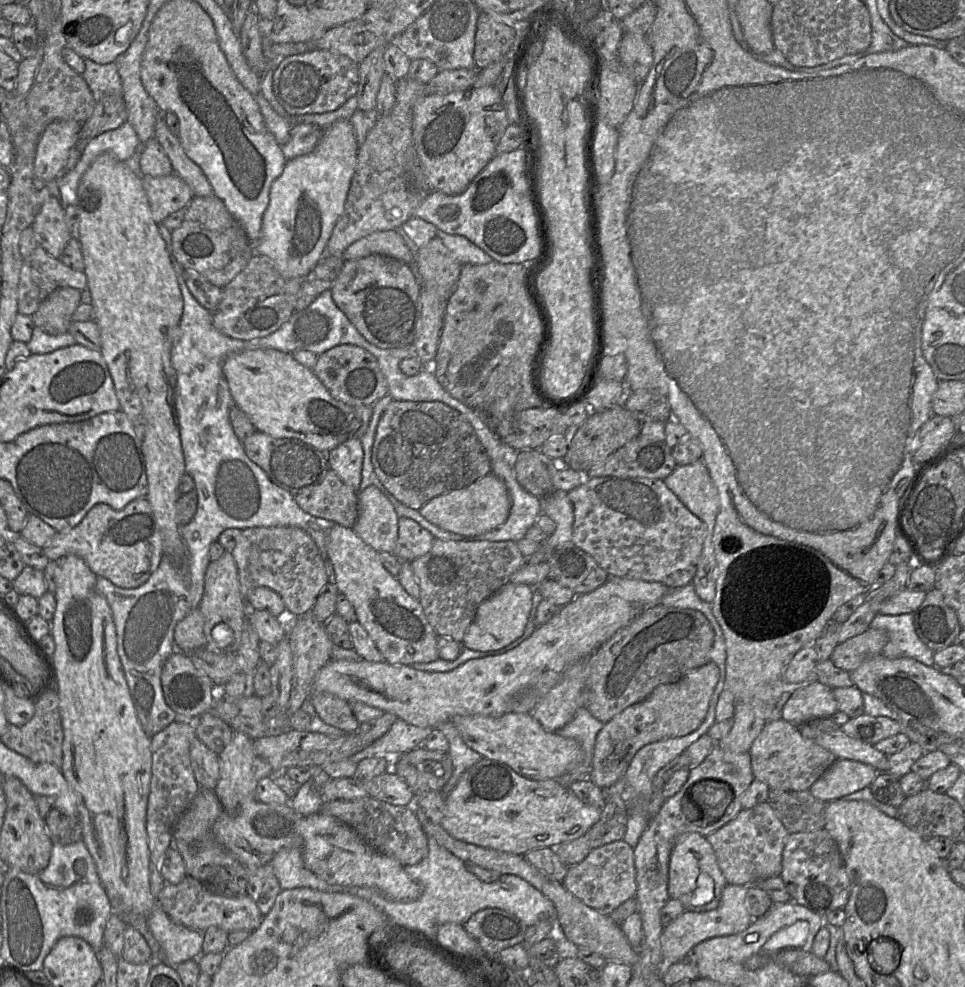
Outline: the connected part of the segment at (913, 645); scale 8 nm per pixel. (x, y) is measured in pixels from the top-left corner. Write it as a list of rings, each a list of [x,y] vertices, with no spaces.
[[[878,613],[871,628],[884,630],[888,642],[882,654],[891,659],[912,658],[926,666],[934,666],[934,653],[918,637],[914,627],[914,614],[883,615]]]

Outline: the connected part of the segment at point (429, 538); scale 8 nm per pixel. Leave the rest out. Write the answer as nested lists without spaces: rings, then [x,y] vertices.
[[[400,517],[398,538],[393,554],[401,561],[410,561],[425,555],[431,549],[435,537],[415,520]]]

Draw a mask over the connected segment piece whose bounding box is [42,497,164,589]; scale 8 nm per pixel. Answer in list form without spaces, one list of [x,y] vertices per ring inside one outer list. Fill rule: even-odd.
[[[146,497],[136,498],[121,510],[98,503],[78,525],[57,532],[42,549],[45,556],[52,561],[70,554],[76,555],[85,561],[94,574],[124,589],[143,585],[158,568],[164,555],[162,537]]]

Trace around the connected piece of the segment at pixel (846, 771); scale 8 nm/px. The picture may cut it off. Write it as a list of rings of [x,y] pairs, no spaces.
[[[837,759],[810,787],[810,793],[824,802],[843,799],[869,787],[877,770],[872,766],[847,759]]]

